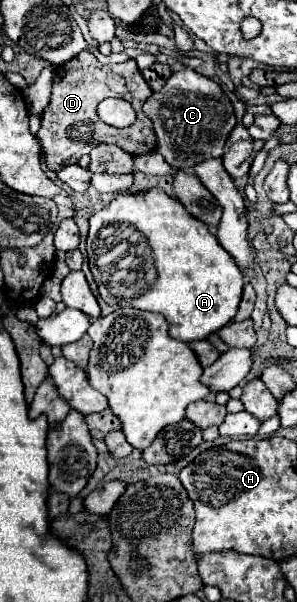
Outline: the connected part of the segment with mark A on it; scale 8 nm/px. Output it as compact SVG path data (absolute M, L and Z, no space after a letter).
M161 189L139 195L117 195L105 209L89 219L89 225L89 269L99 295L107 305L161 313L169 321L169 335L187 343L207 339L237 315L245 285L241 269L233 257L221 249L217 237L209 233L207 225L189 215L177 199L171 199Z

